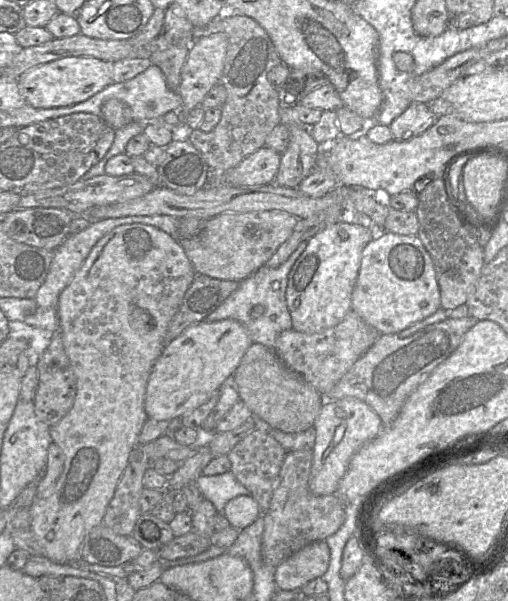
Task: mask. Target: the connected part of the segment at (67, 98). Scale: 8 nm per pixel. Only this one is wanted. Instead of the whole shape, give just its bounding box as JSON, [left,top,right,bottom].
[18,57,112,108]

